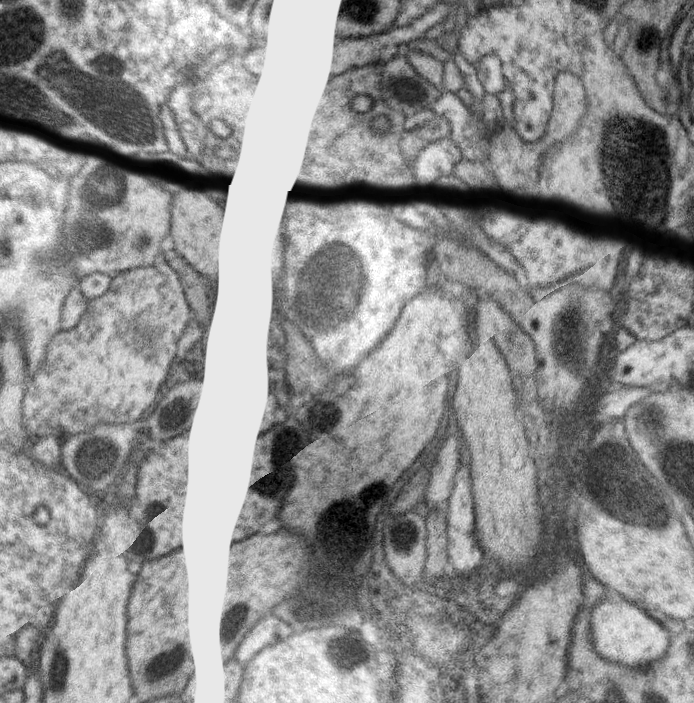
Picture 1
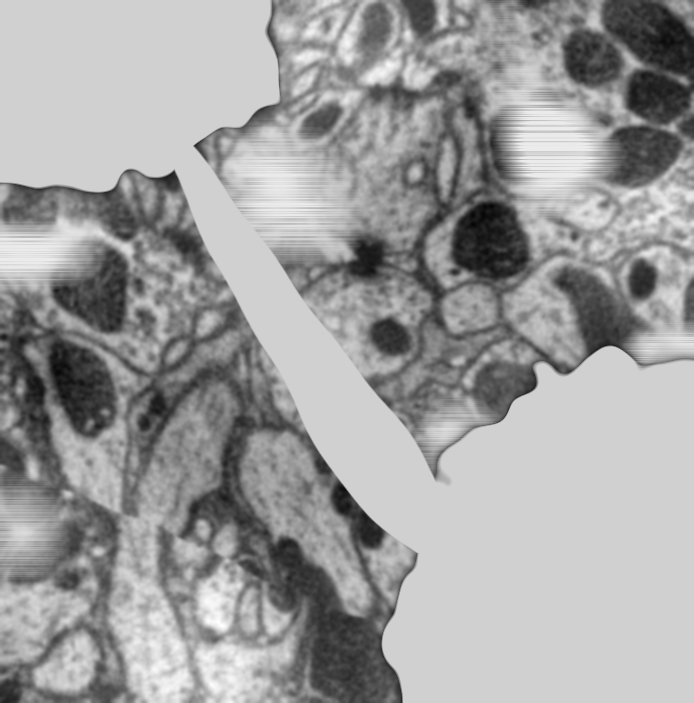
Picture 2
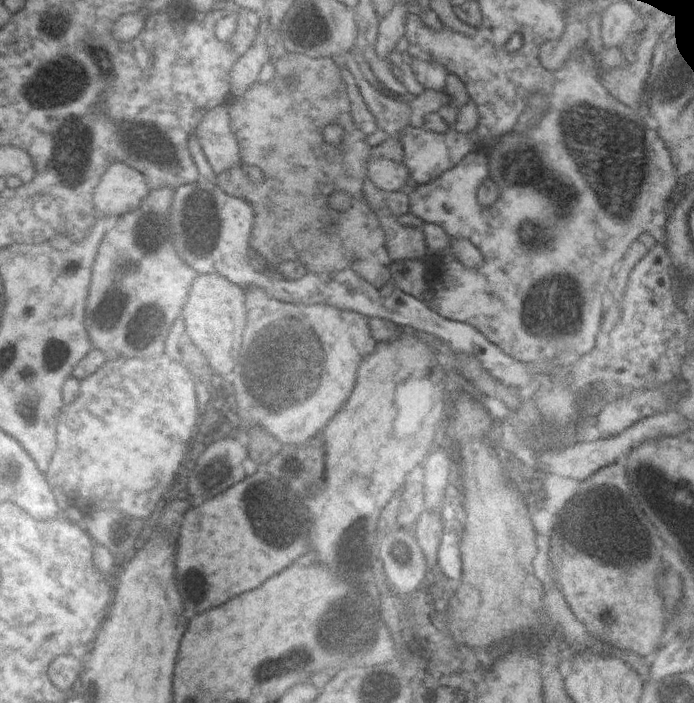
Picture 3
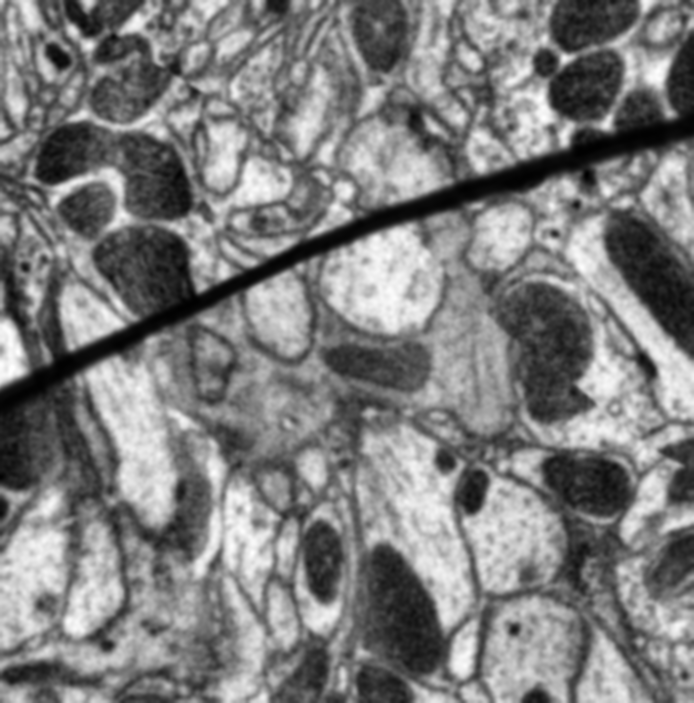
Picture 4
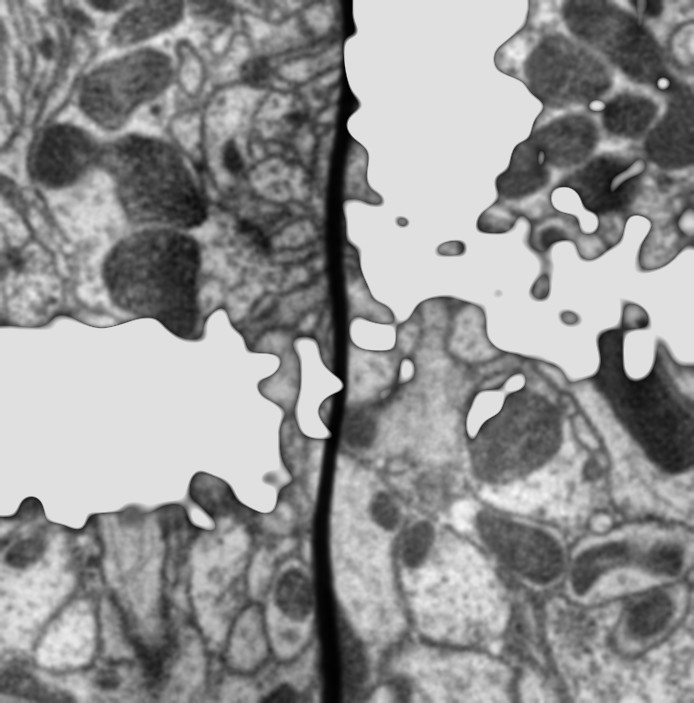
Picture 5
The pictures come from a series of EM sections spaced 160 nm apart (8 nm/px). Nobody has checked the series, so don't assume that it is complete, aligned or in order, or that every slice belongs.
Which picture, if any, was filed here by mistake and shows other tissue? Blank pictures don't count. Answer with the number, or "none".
none

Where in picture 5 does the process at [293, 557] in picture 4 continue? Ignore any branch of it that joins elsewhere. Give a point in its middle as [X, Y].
[269, 551]

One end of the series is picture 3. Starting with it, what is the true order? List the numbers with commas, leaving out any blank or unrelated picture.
3, 1, 2, 5, 4

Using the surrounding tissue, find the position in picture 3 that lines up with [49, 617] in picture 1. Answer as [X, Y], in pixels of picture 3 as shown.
[80, 658]

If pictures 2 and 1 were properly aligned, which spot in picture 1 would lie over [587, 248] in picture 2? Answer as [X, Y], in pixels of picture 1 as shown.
[79, 168]

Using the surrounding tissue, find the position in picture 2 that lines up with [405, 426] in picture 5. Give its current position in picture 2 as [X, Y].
[417, 374]

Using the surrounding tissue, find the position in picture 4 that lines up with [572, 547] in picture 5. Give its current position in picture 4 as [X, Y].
[627, 478]

